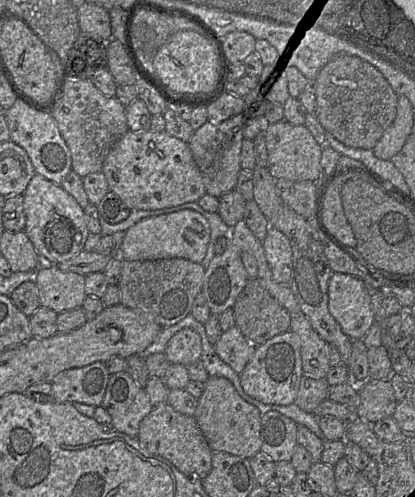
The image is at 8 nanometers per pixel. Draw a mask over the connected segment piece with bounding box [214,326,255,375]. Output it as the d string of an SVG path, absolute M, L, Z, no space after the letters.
M236 326L222 332L214 349L218 357L239 375L255 352L255 346Z

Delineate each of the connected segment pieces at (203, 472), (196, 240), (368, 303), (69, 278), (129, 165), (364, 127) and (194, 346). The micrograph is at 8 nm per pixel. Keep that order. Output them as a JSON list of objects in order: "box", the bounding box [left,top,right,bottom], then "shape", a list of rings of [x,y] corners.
[{"box":[137,403,214,479],"shape":[[[168,403],[153,407],[140,423],[137,439],[143,449],[168,460],[185,476],[204,479],[211,471],[214,452],[195,418],[175,411]]]},{"box":[119,210,210,263],"shape":[[[194,210],[146,217],[125,231],[119,248],[119,257],[128,261],[150,261],[184,258],[202,263],[210,241],[210,226],[207,219]]]},{"box":[328,273,375,341],"shape":[[[333,273],[328,287],[328,308],[343,333],[352,341],[363,340],[375,323],[371,290],[357,277],[343,273]]]},{"box":[33,265,87,314],"shape":[[[57,265],[40,266],[33,281],[38,289],[40,305],[57,314],[82,308],[87,297],[85,276],[63,271]]]},{"box":[102,130,206,210],"shape":[[[128,130],[112,147],[102,165],[109,190],[130,210],[158,210],[197,202],[206,194],[202,175],[188,143],[165,130]]]},{"box":[311,55,398,150],"shape":[[[335,55],[311,85],[316,95],[317,120],[346,146],[372,150],[396,116],[398,96],[378,69],[356,56]]]},{"box":[163,329,201,367],"shape":[[[182,329],[171,337],[163,353],[171,364],[188,367],[201,359],[201,338],[192,329]]]}]

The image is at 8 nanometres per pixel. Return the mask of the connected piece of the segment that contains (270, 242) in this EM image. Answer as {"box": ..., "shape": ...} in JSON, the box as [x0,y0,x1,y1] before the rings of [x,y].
{"box":[262,226,292,287],"shape":[[[270,226],[262,244],[274,280],[281,285],[290,287],[292,248],[288,238],[275,227]]]}

